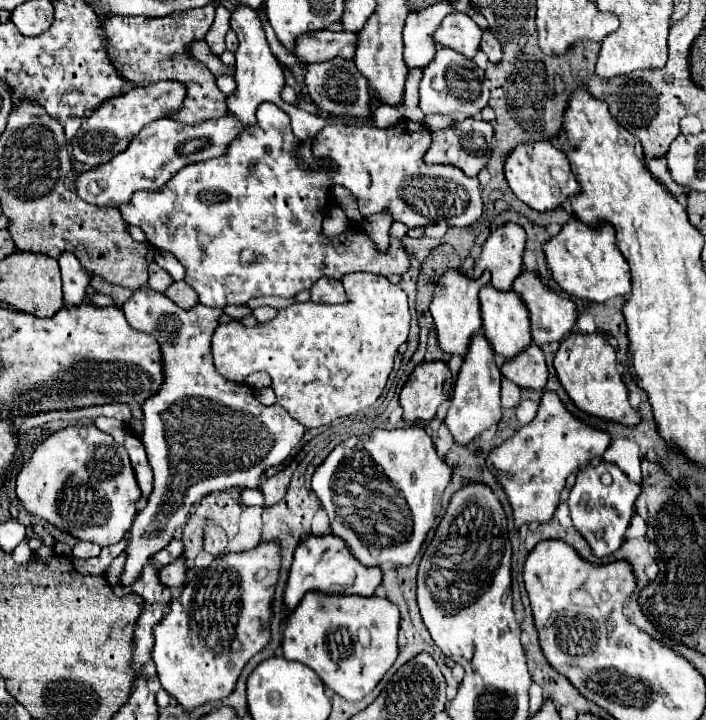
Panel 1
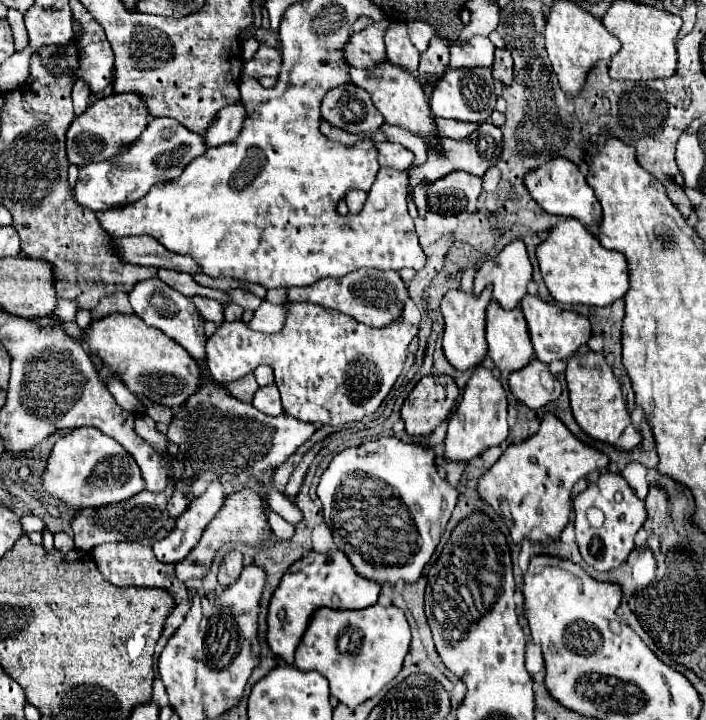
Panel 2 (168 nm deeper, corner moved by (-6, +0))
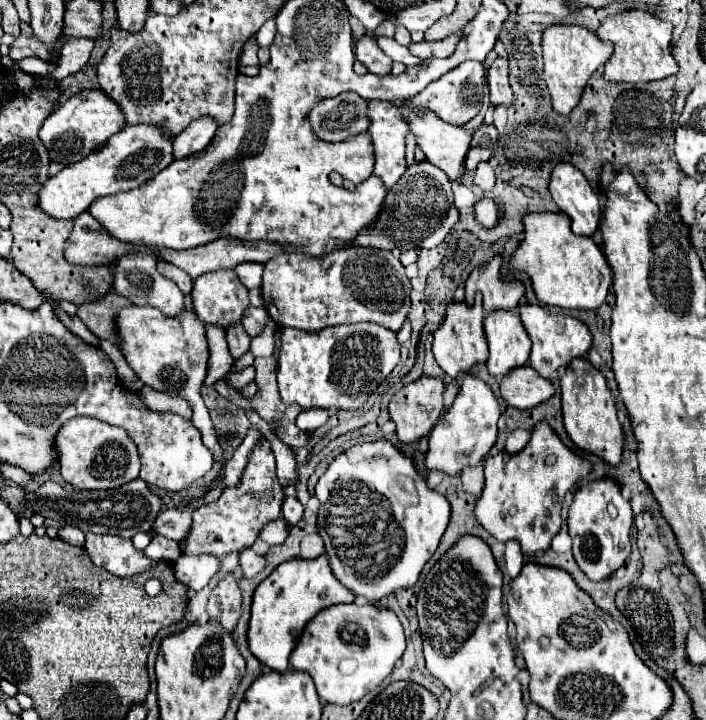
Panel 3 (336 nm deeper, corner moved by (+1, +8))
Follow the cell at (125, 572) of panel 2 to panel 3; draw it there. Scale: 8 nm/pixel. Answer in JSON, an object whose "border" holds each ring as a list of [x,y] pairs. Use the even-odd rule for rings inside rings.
{"border":[[[86,534],[84,548],[96,566],[108,570],[112,576],[118,578],[136,576],[152,570],[152,566],[158,566],[156,560],[142,554],[140,550],[134,548],[130,540],[120,536]]]}

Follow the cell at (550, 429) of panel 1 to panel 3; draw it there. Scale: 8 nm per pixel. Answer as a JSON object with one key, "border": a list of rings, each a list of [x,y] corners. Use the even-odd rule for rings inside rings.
{"border":[[[538,422],[532,430],[532,438],[516,454],[506,450],[484,460],[486,484],[476,498],[476,520],[498,540],[518,540],[524,554],[546,550],[550,540],[562,526],[560,508],[564,494],[584,476],[590,474],[592,462],[572,452],[558,434],[546,424]]]}

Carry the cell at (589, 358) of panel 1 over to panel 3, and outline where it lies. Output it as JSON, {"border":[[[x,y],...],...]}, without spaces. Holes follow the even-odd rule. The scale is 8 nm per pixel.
{"border":[[[574,358],[566,374],[560,378],[560,390],[562,390],[562,414],[564,414],[564,428],[570,436],[570,440],[600,458],[604,458],[608,464],[616,466],[622,460],[622,446],[624,446],[624,432],[616,418],[616,404],[612,398],[612,392],[608,390],[606,378],[602,372],[592,366],[586,358]]]}

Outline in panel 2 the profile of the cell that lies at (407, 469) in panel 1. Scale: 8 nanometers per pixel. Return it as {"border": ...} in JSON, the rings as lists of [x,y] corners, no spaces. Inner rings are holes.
{"border":[[[385,436],[339,452],[323,472],[317,496],[323,504],[325,524],[329,526],[335,544],[339,552],[349,558],[355,572],[367,580],[389,586],[395,586],[397,582],[415,584],[419,580],[457,504],[457,490],[437,474],[435,452],[417,444],[405,444],[395,436]]]}

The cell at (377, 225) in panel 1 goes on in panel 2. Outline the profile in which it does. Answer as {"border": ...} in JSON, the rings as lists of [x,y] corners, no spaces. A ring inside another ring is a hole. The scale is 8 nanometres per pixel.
{"border":[[[483,122],[479,124],[479,128],[465,140],[453,140],[453,138],[447,138],[447,158],[435,158],[435,154],[429,154],[427,162],[415,170],[411,170],[411,189],[421,182],[421,180],[439,180],[451,172],[457,172],[457,170],[465,170],[469,174],[475,174],[475,176],[483,176],[491,166],[497,164],[499,160],[499,154],[501,154],[501,130],[497,126],[493,126],[491,122]]]}

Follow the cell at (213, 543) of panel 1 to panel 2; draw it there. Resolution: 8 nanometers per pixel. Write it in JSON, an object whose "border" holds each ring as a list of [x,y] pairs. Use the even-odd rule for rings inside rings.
{"border":[[[229,552],[227,558],[219,566],[219,584],[221,586],[233,584],[241,576],[241,570],[243,570],[241,552]]]}

